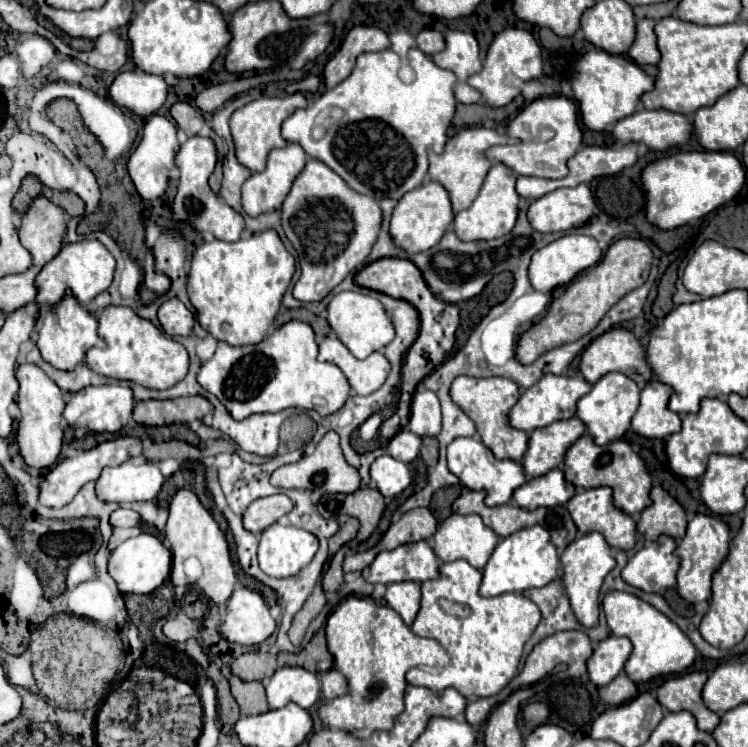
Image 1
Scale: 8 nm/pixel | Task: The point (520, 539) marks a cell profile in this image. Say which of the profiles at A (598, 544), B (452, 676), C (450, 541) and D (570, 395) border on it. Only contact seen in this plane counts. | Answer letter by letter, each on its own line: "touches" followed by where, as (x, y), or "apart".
A: touches (559, 563)
B: touches (495, 595)
C: touches (490, 554)
D: apart

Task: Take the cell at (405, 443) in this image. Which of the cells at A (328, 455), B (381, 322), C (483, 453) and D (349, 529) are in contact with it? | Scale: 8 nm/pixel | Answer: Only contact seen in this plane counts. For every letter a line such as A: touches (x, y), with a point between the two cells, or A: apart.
A: apart
B: apart
C: apart
D: apart

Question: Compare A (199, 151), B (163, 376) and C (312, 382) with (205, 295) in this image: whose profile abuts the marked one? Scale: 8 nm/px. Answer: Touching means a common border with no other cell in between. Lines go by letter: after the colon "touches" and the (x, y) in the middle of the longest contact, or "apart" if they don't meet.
A: touches (225, 241)
B: apart
C: touches (244, 345)

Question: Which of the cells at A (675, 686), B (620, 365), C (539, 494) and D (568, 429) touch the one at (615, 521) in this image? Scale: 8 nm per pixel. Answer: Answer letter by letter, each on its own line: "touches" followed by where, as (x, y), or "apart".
A: apart
B: apart
C: touches (571, 497)
D: apart

